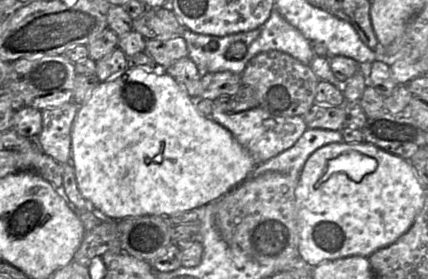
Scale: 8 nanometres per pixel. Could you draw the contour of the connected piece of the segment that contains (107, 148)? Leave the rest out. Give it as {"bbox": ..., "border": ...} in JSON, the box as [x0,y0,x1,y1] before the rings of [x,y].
{"bbox":[71,68,256,220],"border":[[[128,68],[120,76],[100,82],[89,95],[83,105],[80,105],[71,130],[71,161],[75,169],[75,177],[82,196],[92,206],[104,215],[121,220],[127,217],[157,215],[171,216],[178,212],[186,212],[204,206],[228,193],[249,178],[256,167],[251,153],[234,138],[232,133],[213,121],[211,117],[202,115],[193,99],[186,90],[170,75],[156,74],[145,68]]]}

